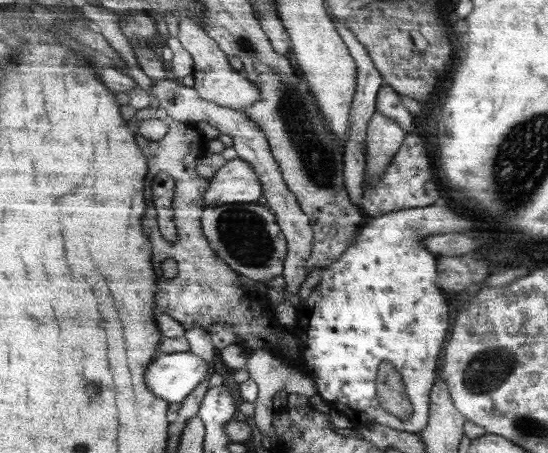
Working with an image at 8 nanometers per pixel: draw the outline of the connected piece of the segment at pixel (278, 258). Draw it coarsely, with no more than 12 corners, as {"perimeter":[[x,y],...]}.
{"perimeter":[[262,202],[206,208],[212,248],[262,284],[282,276],[286,236]]}

